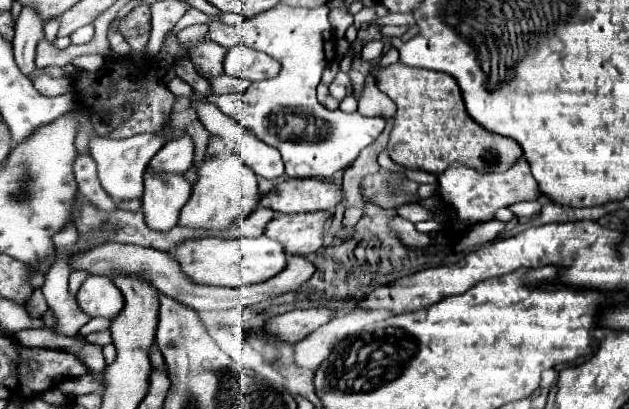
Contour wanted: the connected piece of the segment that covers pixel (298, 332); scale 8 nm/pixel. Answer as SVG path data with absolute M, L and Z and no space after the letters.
M311 308L311 310L293 310L279 318L269 320L267 330L271 338L283 342L301 342L315 328L327 324L331 320L331 312L327 308Z

